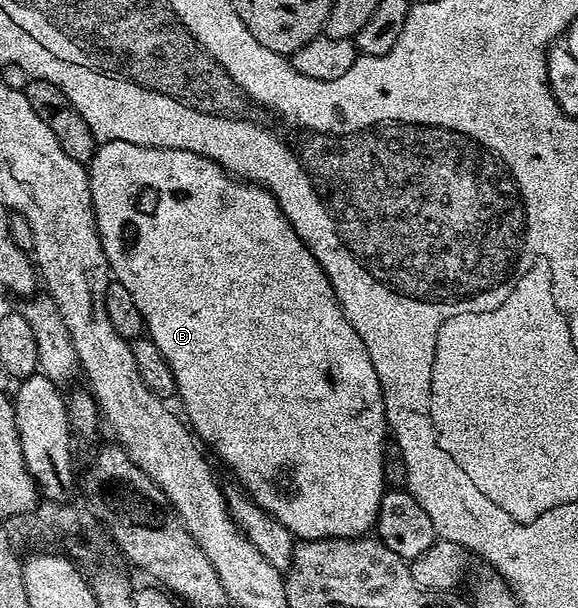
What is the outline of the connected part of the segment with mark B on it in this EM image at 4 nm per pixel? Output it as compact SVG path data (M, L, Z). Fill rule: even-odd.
M107 141L98 144L97 154L88 162L87 168L97 230L105 248L105 258L109 260L110 274L123 283L127 291L131 291L131 299L145 320L147 336L167 359L171 375L175 375L176 396L181 397L184 416L192 432L206 446L209 444L213 448L212 456L217 456L237 476L241 484L238 486L252 497L253 502L283 523L294 538L314 541L328 537L366 536L376 526L379 503L387 491L383 475L387 422L379 375L375 375L371 355L367 355L367 347L363 339L359 339L359 331L351 327L323 267L319 267L315 255L311 255L303 239L299 239L272 193L262 185L242 181L226 173L224 167L210 157L182 149L156 149Z

